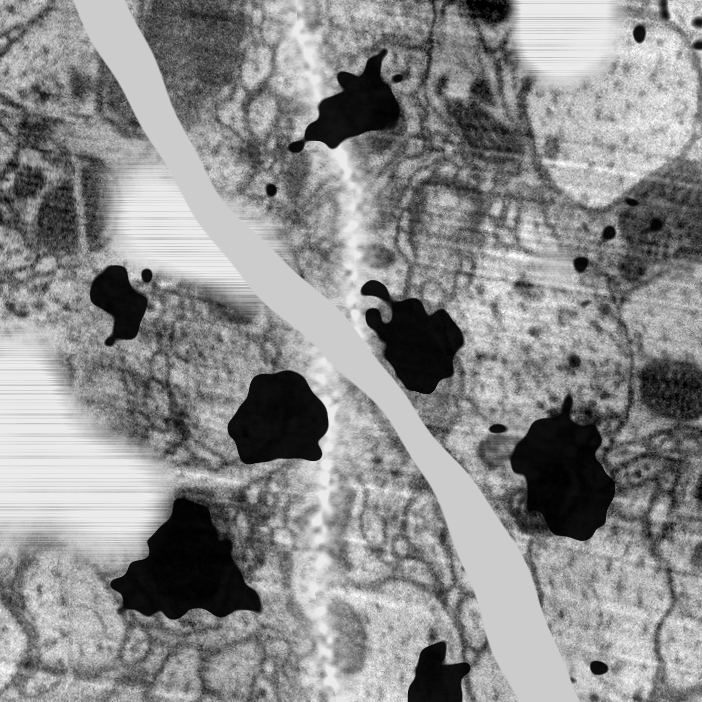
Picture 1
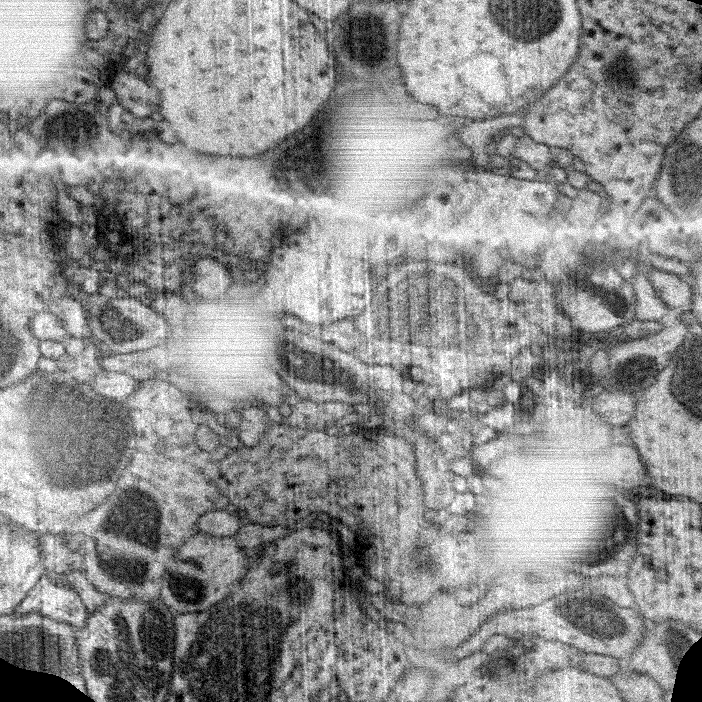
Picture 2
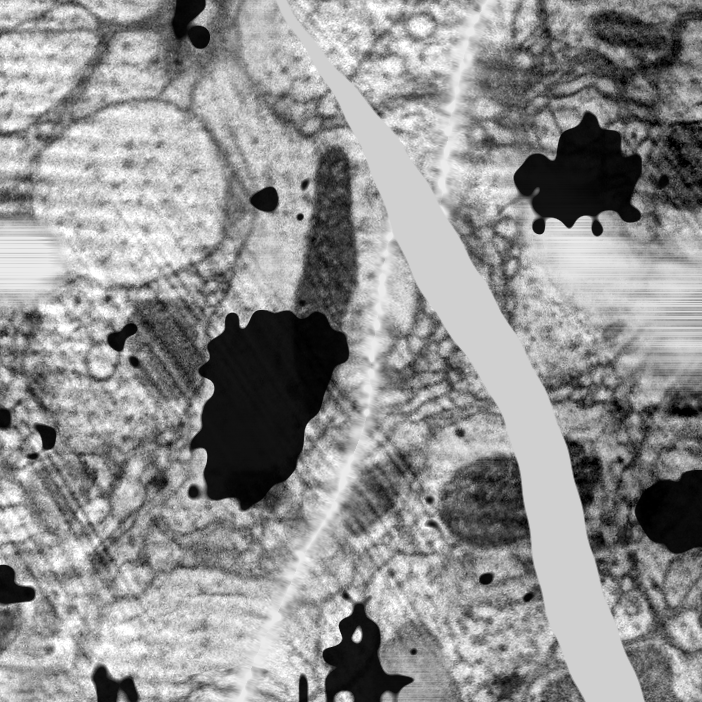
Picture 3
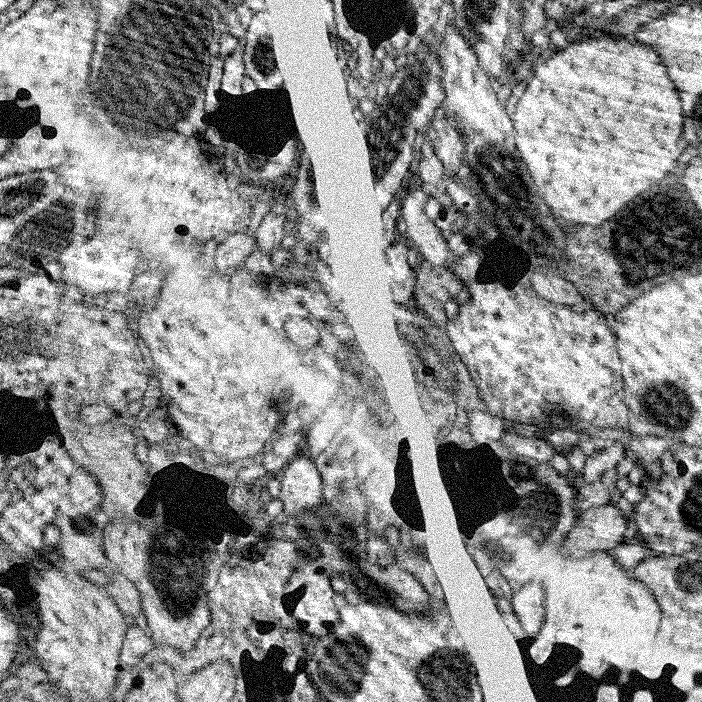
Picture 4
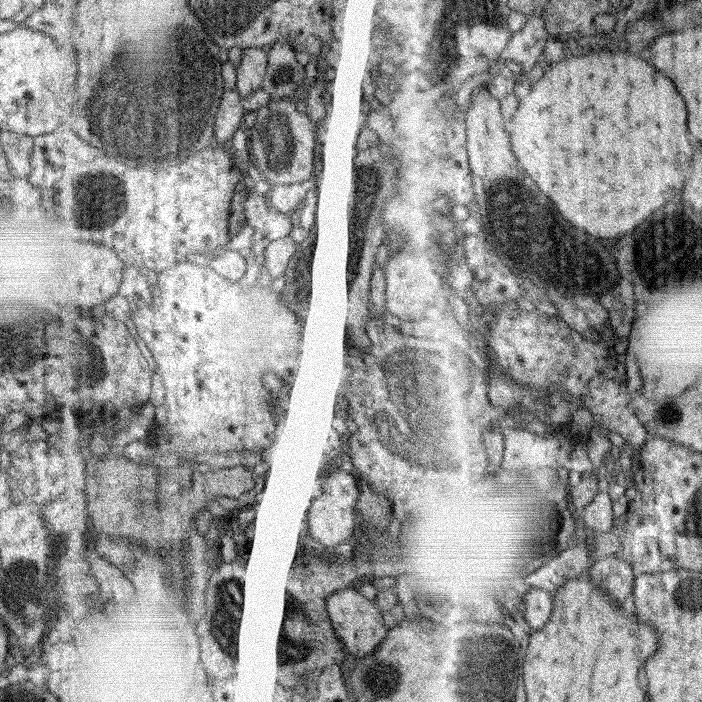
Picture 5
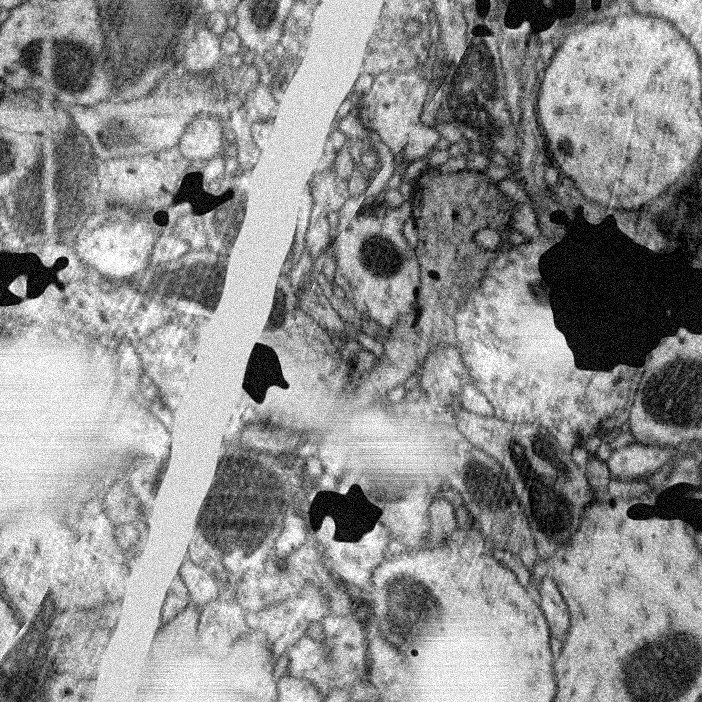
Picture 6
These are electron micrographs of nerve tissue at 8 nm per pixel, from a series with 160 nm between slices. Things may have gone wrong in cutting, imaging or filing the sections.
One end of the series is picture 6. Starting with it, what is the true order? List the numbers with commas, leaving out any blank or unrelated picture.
6, 1, 4, 5, 2, 3

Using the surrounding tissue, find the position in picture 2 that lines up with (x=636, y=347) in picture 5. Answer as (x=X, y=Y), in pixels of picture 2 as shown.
(x=435, y=102)

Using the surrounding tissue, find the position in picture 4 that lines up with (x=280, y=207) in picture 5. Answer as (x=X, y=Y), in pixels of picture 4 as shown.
(x=260, y=204)

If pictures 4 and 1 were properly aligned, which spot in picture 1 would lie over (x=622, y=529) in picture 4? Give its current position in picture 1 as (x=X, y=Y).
(x=626, y=518)

